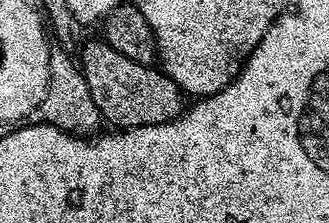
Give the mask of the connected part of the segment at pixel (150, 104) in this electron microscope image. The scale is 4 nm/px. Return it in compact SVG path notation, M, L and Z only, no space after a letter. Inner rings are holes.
M102 38L91 40L84 46L81 69L85 82L88 83L89 94L92 96L93 102L96 103L102 119L106 123L111 123L108 125L114 126L116 129L164 124L173 118L177 118L185 111L185 103L183 104L185 93L179 89L177 82L173 82L173 78L169 78L158 67L133 62L133 58L125 58L125 54L113 50L113 46L109 46L107 41Z

